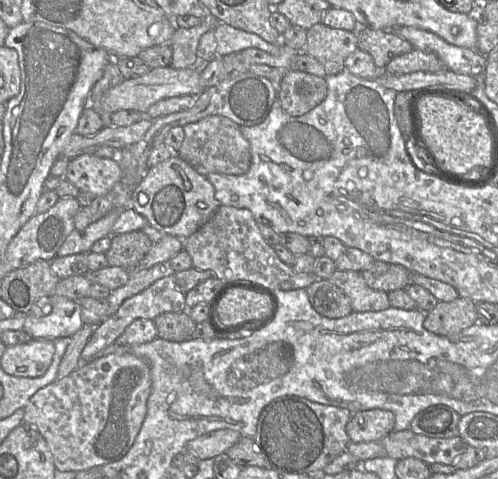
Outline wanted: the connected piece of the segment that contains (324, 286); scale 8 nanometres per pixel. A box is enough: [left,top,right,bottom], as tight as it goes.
[306,279,353,319]

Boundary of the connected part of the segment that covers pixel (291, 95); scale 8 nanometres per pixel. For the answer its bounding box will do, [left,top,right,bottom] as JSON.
[278,70,326,117]

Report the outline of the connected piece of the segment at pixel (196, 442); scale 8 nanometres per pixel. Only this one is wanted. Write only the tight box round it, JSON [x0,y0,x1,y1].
[186,429,242,460]

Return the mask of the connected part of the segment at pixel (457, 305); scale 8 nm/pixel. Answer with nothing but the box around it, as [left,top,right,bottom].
[424,297,477,336]

